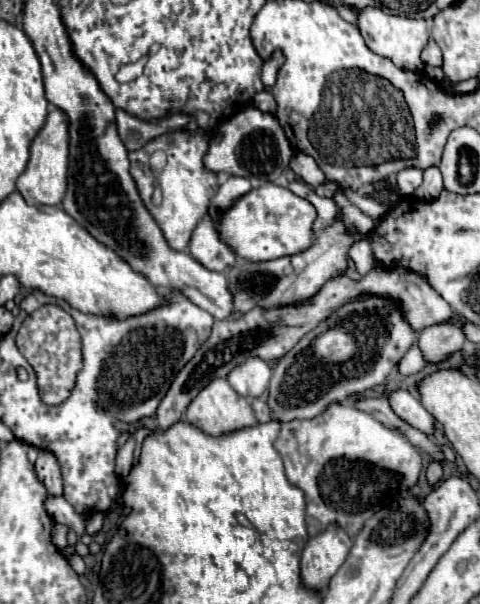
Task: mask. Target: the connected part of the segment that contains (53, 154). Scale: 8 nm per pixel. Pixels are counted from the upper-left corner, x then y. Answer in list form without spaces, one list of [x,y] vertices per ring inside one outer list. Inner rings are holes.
[[[51,109],[47,121],[31,145],[31,159],[27,169],[17,179],[17,191],[29,205],[61,205],[67,189],[67,165],[69,165],[69,123],[61,109]]]

